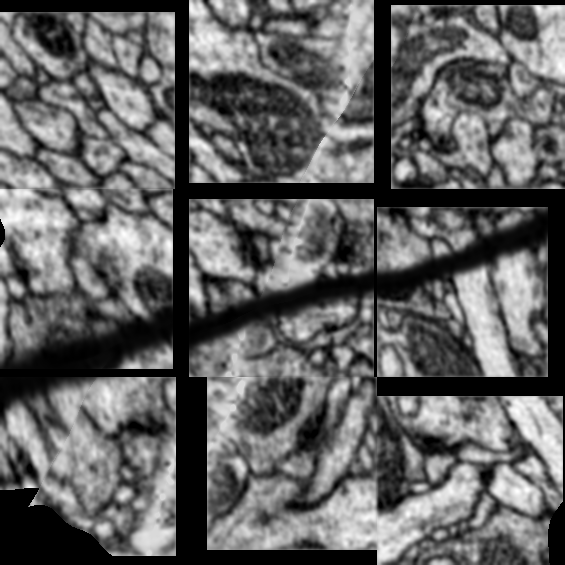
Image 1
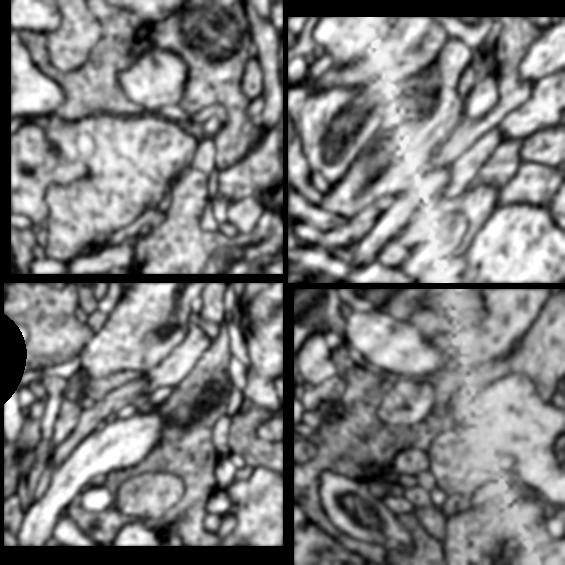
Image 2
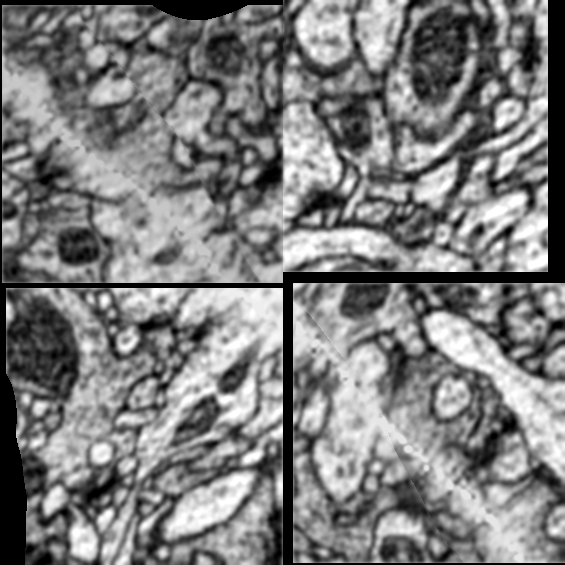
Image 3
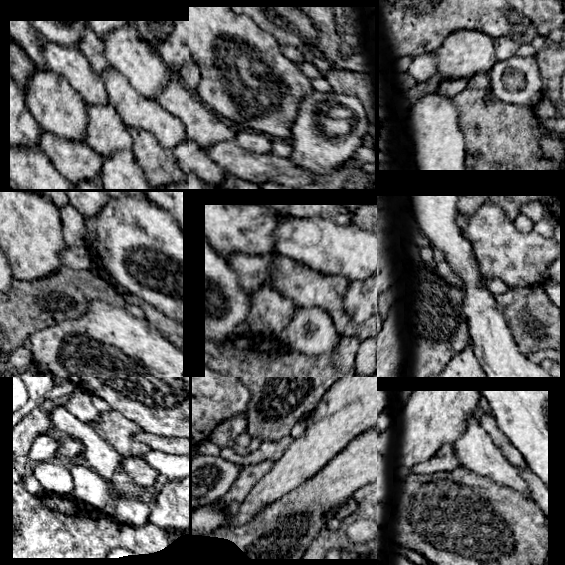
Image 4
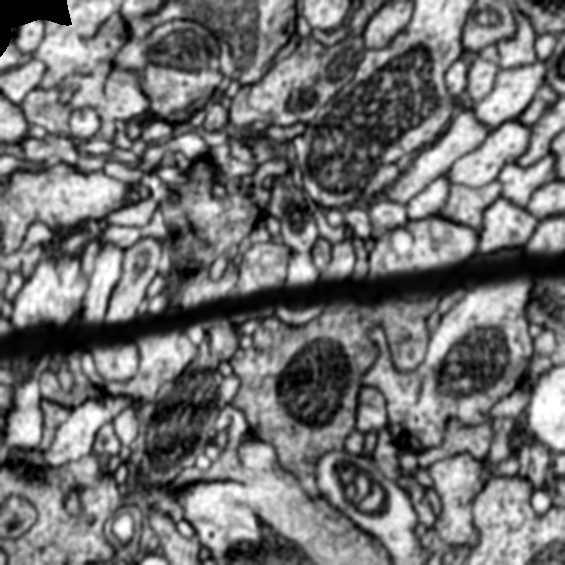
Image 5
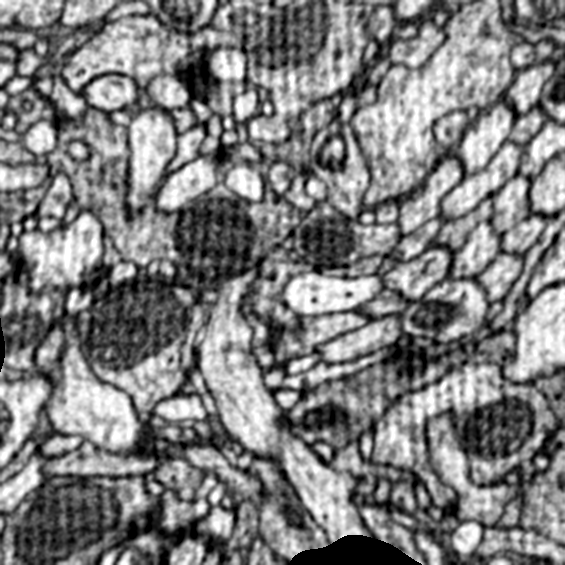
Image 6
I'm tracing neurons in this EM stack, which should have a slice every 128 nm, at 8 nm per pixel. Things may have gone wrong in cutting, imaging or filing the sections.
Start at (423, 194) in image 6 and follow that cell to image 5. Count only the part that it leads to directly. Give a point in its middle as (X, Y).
(468, 131)

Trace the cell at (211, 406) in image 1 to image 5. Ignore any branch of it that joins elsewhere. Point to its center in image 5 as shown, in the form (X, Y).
(372, 413)

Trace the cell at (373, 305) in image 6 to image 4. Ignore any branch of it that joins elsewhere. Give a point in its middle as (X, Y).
(252, 273)

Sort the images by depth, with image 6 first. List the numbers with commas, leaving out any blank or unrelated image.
6, 4, 1, 5, 2, 3

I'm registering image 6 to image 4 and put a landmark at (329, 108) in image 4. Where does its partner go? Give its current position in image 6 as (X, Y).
(338, 155)

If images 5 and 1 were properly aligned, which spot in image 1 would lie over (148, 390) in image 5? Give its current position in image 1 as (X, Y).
(412, 417)

